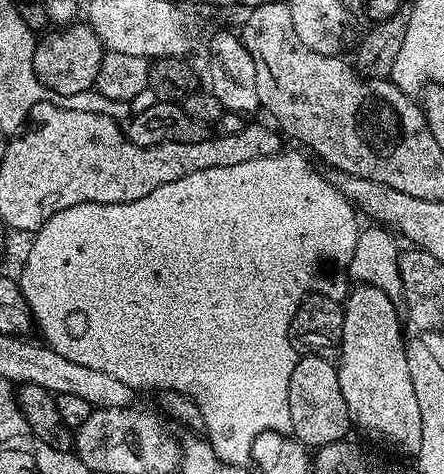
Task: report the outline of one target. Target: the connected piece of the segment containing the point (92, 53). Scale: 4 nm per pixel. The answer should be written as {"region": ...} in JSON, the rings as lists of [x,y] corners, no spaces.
{"region":[[[76,21],[62,29],[51,30],[36,42],[33,73],[50,94],[51,91],[55,95],[79,95],[87,90],[90,92],[94,88],[97,69],[101,69],[101,61],[105,54],[103,42],[83,21]]]}

